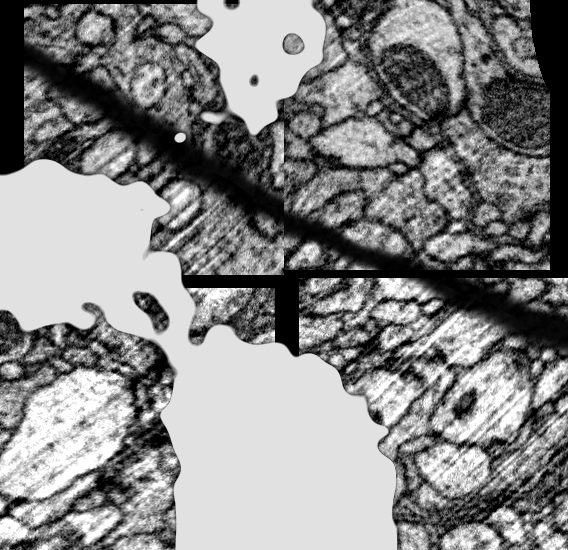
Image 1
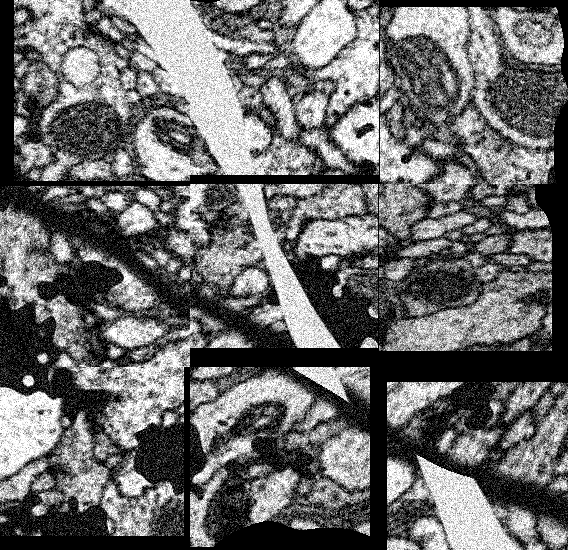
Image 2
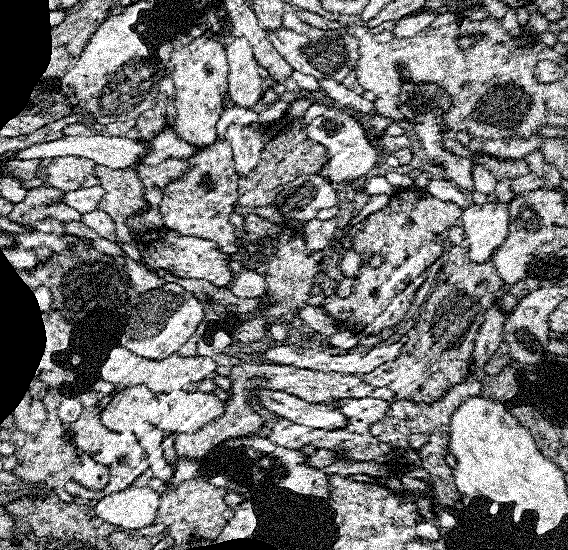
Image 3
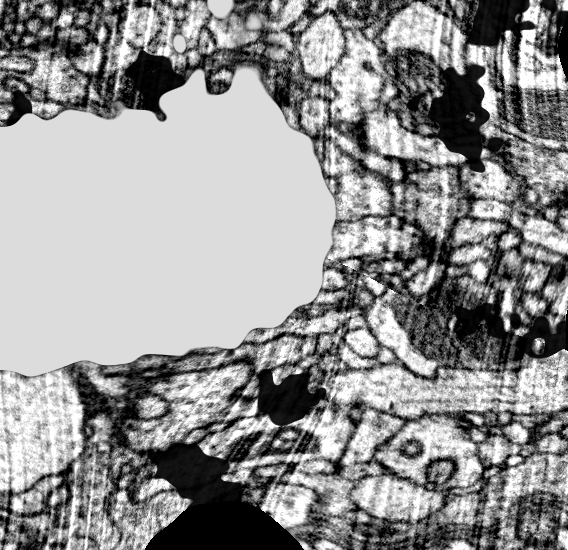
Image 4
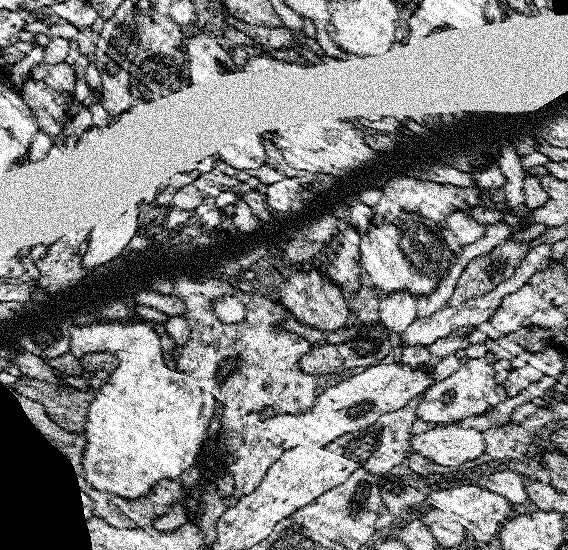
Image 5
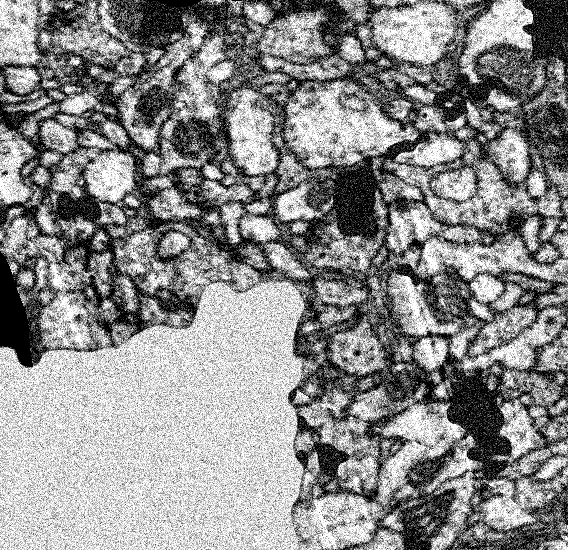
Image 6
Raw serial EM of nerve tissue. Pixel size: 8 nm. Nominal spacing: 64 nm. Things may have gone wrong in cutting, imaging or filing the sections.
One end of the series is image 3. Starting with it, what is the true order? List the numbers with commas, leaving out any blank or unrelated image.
3, 4, 2, 1, 5, 6

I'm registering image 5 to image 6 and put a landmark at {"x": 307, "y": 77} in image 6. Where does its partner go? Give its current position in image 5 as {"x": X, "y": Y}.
{"x": 262, "y": 45}

